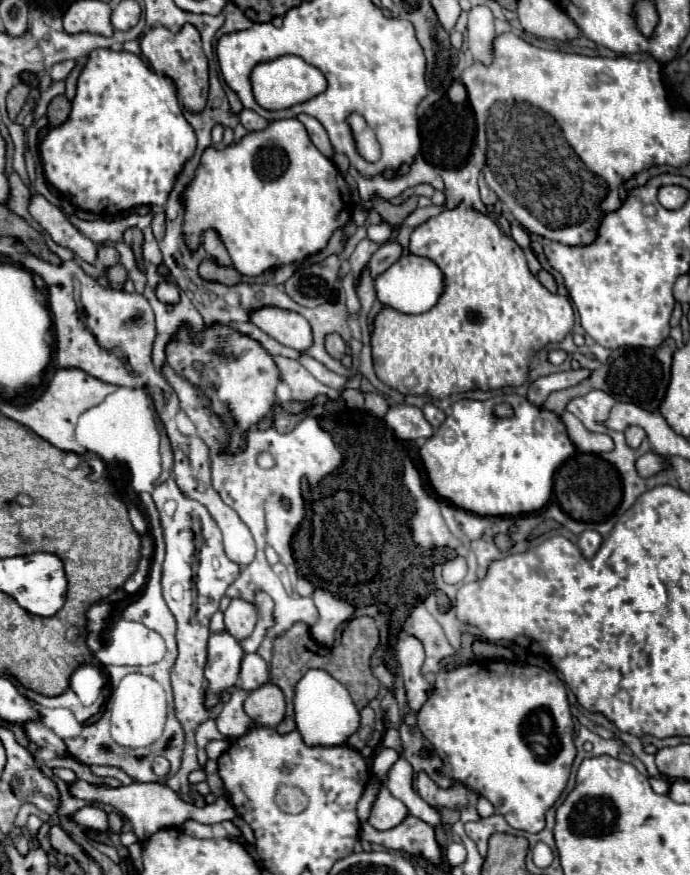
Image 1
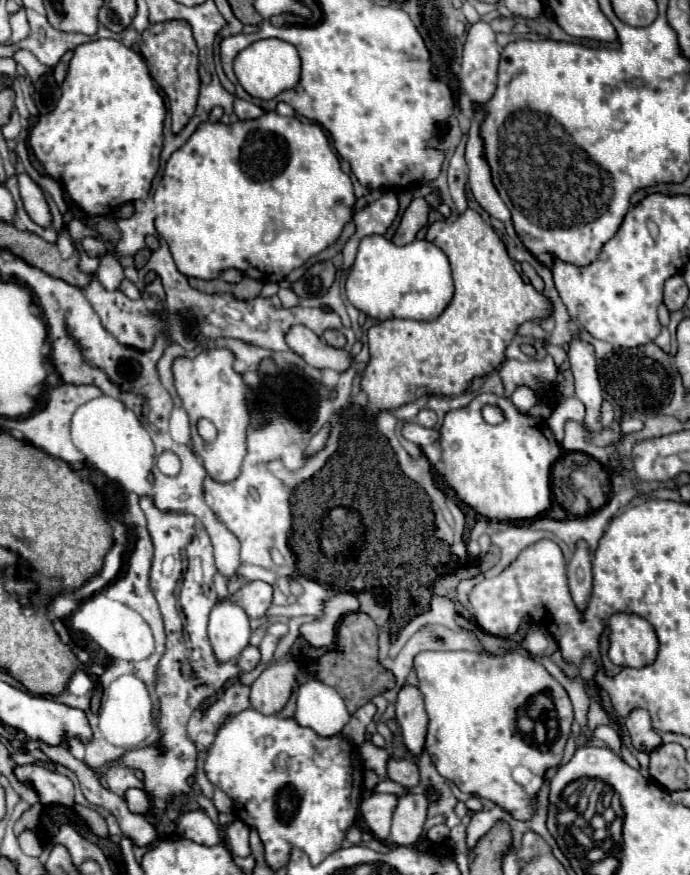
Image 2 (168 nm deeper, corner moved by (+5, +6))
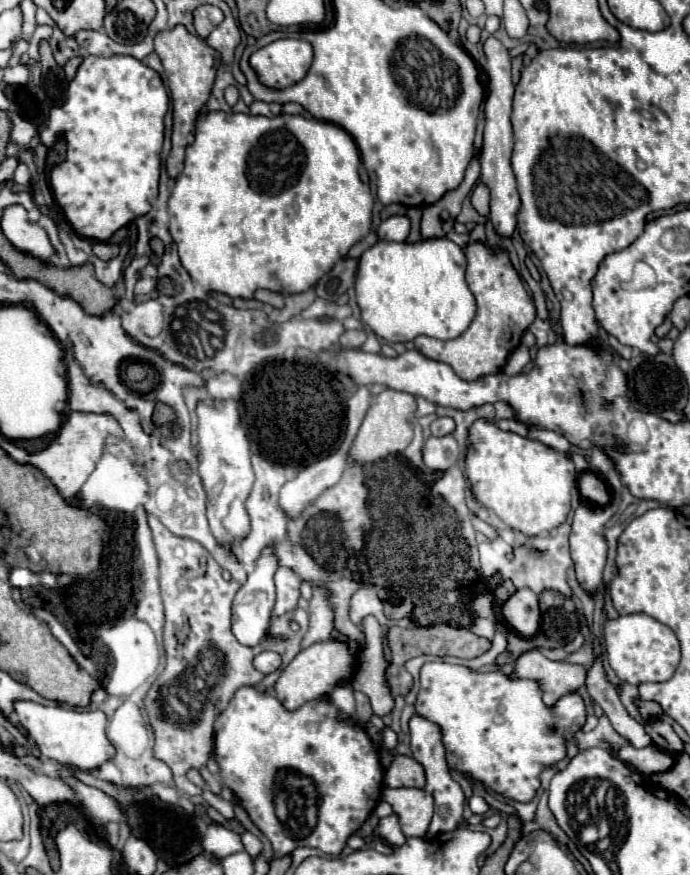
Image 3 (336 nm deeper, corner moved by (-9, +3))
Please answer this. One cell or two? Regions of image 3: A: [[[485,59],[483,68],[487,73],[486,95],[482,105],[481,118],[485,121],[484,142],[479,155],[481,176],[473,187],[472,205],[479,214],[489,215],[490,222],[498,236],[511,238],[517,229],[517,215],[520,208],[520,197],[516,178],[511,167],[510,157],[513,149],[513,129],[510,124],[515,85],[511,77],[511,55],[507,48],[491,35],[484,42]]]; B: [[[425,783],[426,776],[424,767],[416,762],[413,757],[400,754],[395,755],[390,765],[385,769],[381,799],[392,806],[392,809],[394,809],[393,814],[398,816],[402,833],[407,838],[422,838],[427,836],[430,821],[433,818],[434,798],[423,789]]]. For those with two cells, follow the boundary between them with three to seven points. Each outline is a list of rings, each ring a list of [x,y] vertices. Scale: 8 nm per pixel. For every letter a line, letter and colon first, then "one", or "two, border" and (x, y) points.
A: two, border (479, 181), (481, 180), (489, 189), (489, 214)
B: two, border (383, 787), (409, 786), (422, 789)

